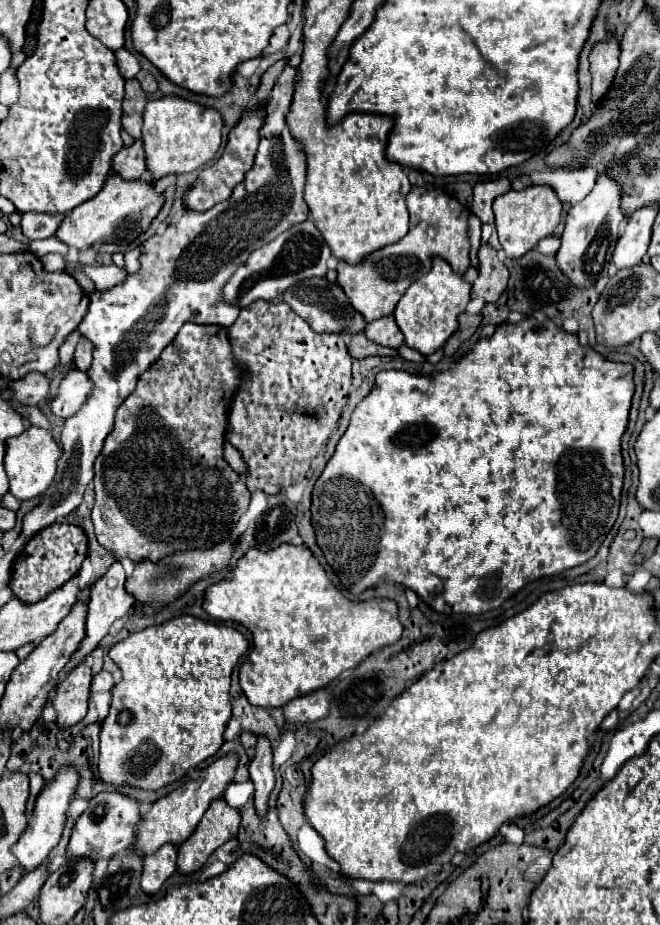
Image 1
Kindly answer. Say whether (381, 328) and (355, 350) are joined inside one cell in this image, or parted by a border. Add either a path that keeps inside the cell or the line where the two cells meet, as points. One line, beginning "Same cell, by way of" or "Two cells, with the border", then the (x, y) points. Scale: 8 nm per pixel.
Two cells, with the border (364, 332), (364, 335), (370, 341), (384, 347), (397, 349)

